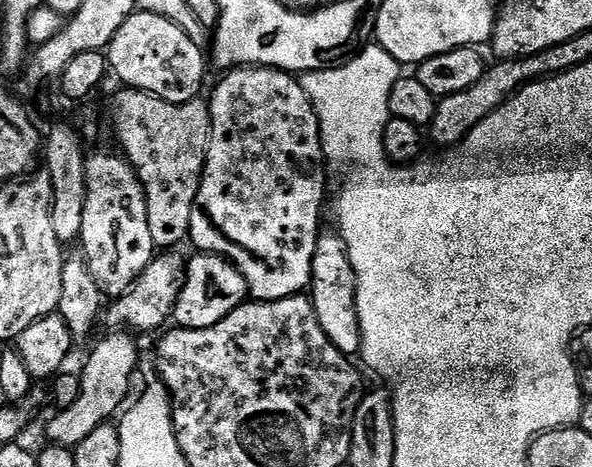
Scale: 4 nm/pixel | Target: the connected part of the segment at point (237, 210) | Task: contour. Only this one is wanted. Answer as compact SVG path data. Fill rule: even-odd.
M241 66L229 71L220 80L220 85L212 92L212 133L208 139L208 157L204 163L204 174L200 178L200 189L196 195L196 209L190 214L188 240L196 247L195 251L210 256L220 256L228 260L246 278L253 301L281 300L287 296L299 296L311 285L312 263L316 243L322 235L320 211L324 208L324 187L328 184L328 172L324 158L324 144L320 140L320 123L314 106L295 75L282 72L278 68Z

